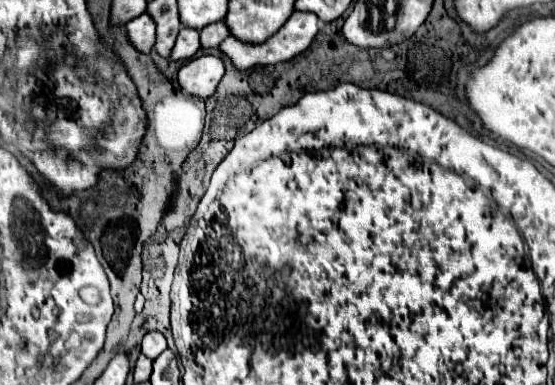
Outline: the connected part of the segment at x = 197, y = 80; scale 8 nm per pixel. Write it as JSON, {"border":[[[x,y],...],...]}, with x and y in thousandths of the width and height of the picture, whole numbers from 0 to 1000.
{"border":[[[362,143],[341,153],[323,179],[323,221],[330,236],[373,257],[387,242],[395,210],[405,195],[405,164],[387,143]]]}

